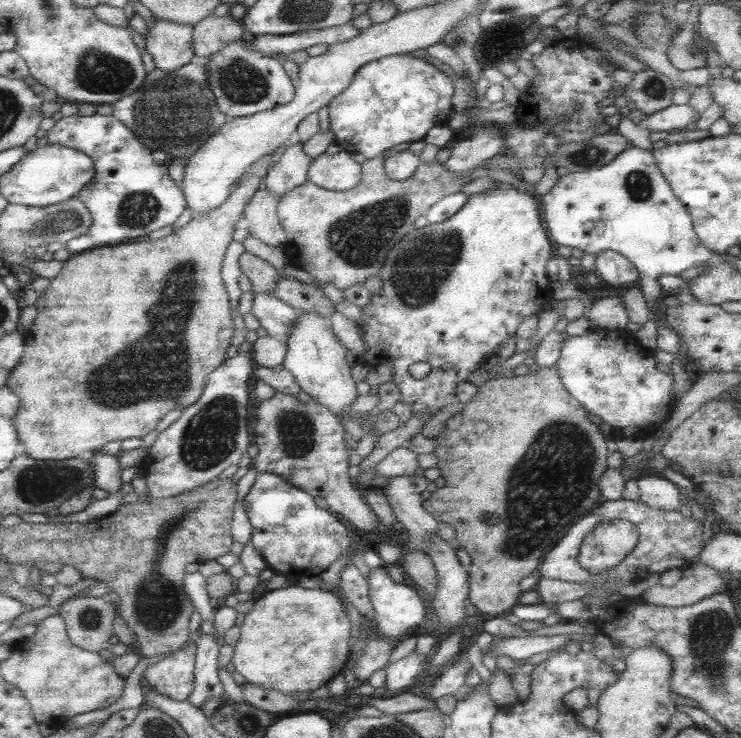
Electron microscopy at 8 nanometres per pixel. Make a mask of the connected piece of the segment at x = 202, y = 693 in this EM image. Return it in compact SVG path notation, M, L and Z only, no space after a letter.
M200 635L195 641L195 673L192 694L186 702L201 708L210 700L207 698L220 698L226 702L223 685L218 678L218 652L220 644L209 635Z

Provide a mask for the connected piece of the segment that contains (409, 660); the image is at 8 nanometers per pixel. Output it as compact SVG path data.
M416 651L396 662L390 663L384 669L386 671L386 694L383 698L399 695L402 690L415 689L423 679L427 665L422 662L424 655Z

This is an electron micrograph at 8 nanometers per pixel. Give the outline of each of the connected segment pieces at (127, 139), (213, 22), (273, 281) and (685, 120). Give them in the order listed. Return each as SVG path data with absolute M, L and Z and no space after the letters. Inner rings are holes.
M112 115L78 116L60 118L47 131L50 145L60 145L87 154L93 162L95 175L77 198L92 215L88 233L66 242L64 247L72 254L89 249L111 247L141 240L149 233L171 226L187 207L184 193L168 175L168 162L158 165L152 159L152 150L123 122Z
M229 14L223 18L209 15L192 28L192 50L196 59L203 60L216 54L230 42L237 42L248 35L240 21Z
M244 251L239 257L239 265L251 282L254 293L272 293L279 279L278 270L260 257Z
M688 103L683 105L670 105L664 110L659 110L654 114L647 115L641 121L651 132L668 132L672 130L686 130L686 126L690 122L697 122L700 114L698 114Z

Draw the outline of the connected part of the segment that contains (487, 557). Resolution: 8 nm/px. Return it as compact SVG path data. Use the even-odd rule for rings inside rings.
M557 366L540 367L535 372L529 372L523 376L495 377L486 381L479 391L473 395L470 402L464 400L464 408L460 412L450 416L446 420L446 430L433 438L436 441L436 448L433 454L438 458L440 475L446 481L446 486L432 493L428 500L424 501L424 510L432 514L438 522L442 521L456 528L456 536L453 544L466 550L472 559L469 576L469 602L478 610L478 613L490 614L490 616L502 616L510 611L512 607L519 604L520 581L536 574L541 561L549 550L557 546L557 542L568 532L568 529L578 522L583 516L592 514L592 511L600 507L604 500L598 488L598 481L608 469L607 459L609 451L606 445L606 438L603 437L599 426L592 424L588 419L588 411L564 388Z

